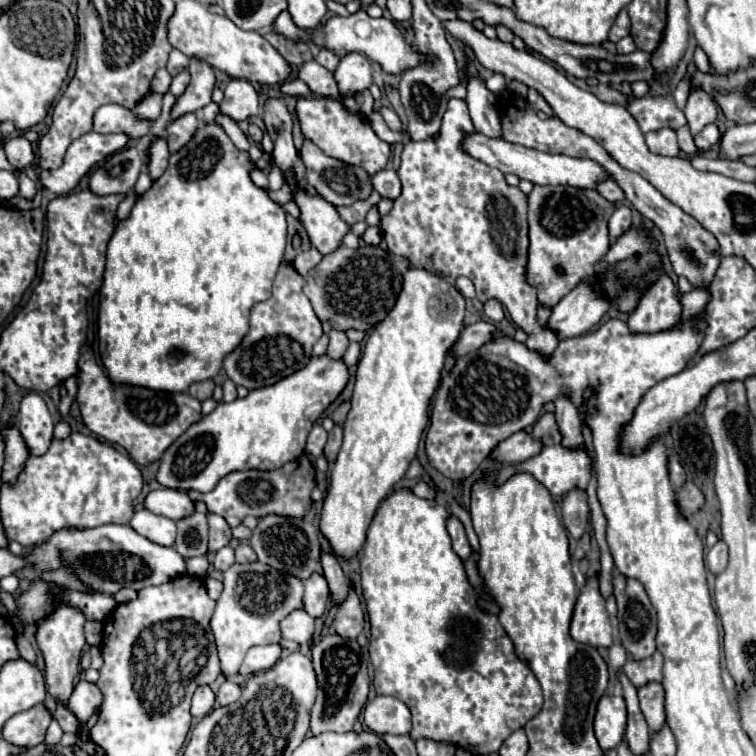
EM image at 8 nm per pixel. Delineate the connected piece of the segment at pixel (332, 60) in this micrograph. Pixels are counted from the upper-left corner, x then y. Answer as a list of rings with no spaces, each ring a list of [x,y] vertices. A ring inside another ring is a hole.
[[[325,47],[319,51],[319,55],[315,57],[315,61],[317,61],[319,65],[323,65],[325,69],[329,69],[329,71],[335,71],[335,67],[339,65],[339,57],[337,57],[333,51],[325,49]]]

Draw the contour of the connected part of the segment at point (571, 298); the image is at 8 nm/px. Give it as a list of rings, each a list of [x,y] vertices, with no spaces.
[[[581,281],[569,295],[565,295],[553,309],[547,327],[555,331],[559,339],[579,337],[593,329],[609,305],[597,297],[591,281]]]

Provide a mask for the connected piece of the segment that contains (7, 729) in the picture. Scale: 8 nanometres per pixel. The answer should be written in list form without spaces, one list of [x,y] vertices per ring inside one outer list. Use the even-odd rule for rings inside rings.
[[[39,703],[27,711],[13,715],[3,727],[3,737],[9,743],[31,749],[31,747],[43,743],[49,723],[51,723],[51,713],[47,711],[47,707],[43,703]]]

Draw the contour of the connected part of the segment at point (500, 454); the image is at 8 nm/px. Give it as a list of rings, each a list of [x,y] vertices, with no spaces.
[[[519,431],[505,441],[501,441],[489,455],[495,463],[521,463],[541,451],[541,443],[533,441],[527,431]]]

